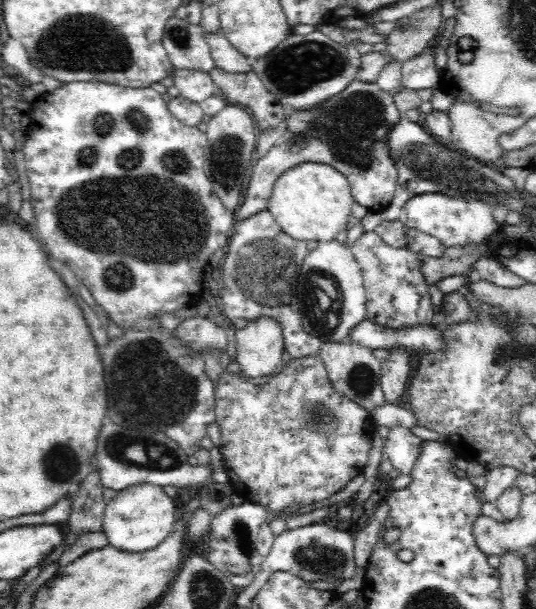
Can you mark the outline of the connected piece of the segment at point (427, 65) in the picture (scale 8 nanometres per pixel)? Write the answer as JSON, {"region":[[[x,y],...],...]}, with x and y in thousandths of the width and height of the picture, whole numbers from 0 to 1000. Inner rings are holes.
{"region":[[[804,72],[793,87],[765,97],[750,107],[746,140],[765,149],[784,146],[821,146],[821,125],[812,110],[812,76]]]}

